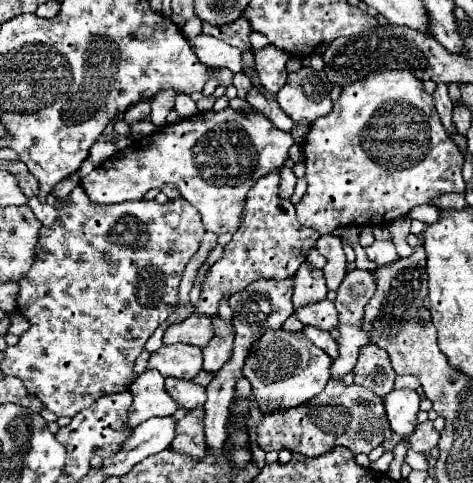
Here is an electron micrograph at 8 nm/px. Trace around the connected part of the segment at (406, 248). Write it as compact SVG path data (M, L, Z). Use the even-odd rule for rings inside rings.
M408 214L395 219L392 223L387 225L400 258L408 257L414 252L414 248L408 245L406 240L410 233L411 222L412 218Z

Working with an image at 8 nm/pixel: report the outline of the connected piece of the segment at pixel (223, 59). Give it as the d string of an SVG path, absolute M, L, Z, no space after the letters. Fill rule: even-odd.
M198 35L198 37L192 37L188 39L190 47L194 49L196 57L206 65L206 67L212 67L212 69L230 69L232 73L238 73L242 71L242 51L216 39L216 37L210 37L210 35Z

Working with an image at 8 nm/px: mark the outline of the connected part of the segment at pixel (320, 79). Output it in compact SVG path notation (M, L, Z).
M302 67L288 75L288 83L278 91L278 105L294 121L312 125L332 111L332 83L322 71Z

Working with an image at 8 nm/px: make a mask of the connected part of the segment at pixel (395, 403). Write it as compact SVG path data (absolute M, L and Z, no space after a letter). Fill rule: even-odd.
M402 389L402 391L392 391L384 397L384 407L386 407L386 415L390 419L392 431L400 437L410 437L418 423L418 411L420 411L420 395L416 391L410 389Z

